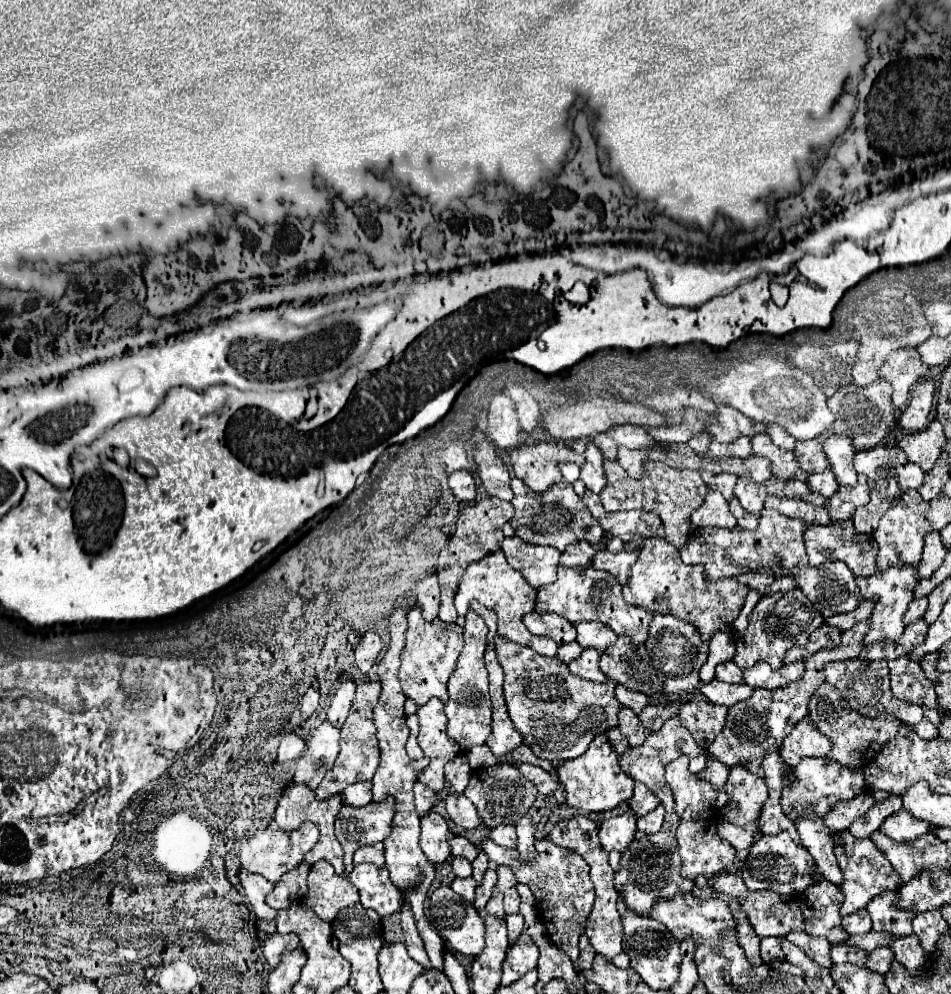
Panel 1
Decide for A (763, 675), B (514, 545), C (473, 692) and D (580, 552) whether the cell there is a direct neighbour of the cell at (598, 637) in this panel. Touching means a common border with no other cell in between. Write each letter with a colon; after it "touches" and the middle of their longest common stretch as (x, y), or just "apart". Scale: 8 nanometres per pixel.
A: apart
B: apart
C: apart
D: apart

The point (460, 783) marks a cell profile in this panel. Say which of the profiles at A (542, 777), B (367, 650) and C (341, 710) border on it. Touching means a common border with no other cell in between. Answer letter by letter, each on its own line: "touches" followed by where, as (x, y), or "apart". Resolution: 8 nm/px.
A: apart
B: apart
C: apart

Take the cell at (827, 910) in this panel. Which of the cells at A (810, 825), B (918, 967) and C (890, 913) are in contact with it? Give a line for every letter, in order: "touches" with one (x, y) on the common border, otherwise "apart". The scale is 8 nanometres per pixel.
A: touches (831, 882)
B: apart
C: apart

